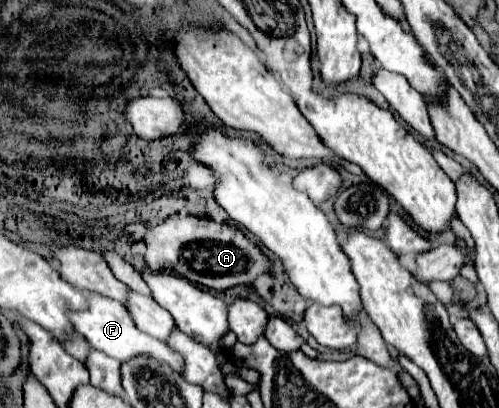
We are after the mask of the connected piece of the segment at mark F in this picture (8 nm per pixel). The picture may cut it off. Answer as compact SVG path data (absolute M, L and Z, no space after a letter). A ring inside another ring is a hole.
M93 295L93 297L89 297L89 309L81 311L81 313L71 313L71 321L73 321L75 329L87 339L87 343L93 349L99 349L99 351L107 353L109 357L119 359L121 363L125 363L125 361L129 361L133 357L145 355L145 357L155 359L157 363L163 363L163 365L171 367L179 375L183 375L183 365L185 365L183 357L175 349L171 349L167 343L161 343L159 339L139 331L135 321L129 317L127 309L123 305L119 305L117 301Z

